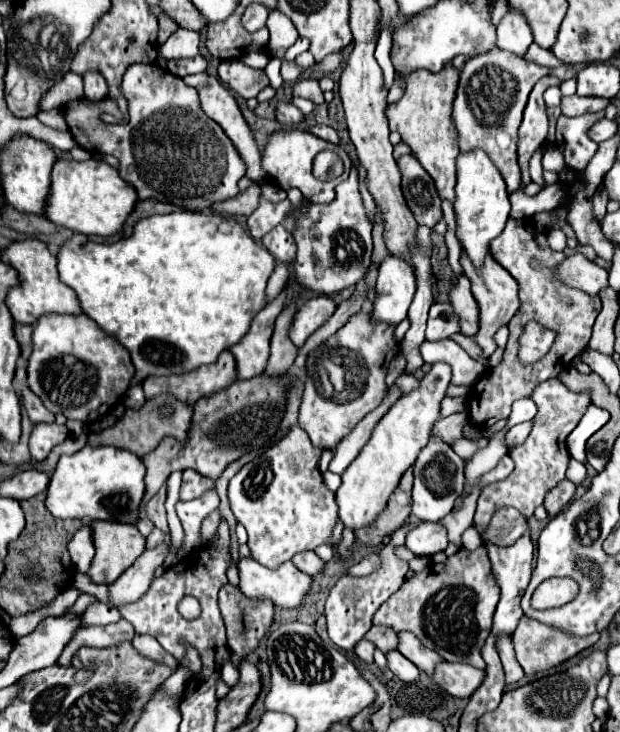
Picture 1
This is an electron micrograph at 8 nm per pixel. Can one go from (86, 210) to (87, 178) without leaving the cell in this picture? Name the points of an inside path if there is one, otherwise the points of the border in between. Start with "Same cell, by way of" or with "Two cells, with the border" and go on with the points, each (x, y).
Same cell, by way of (85, 194)

